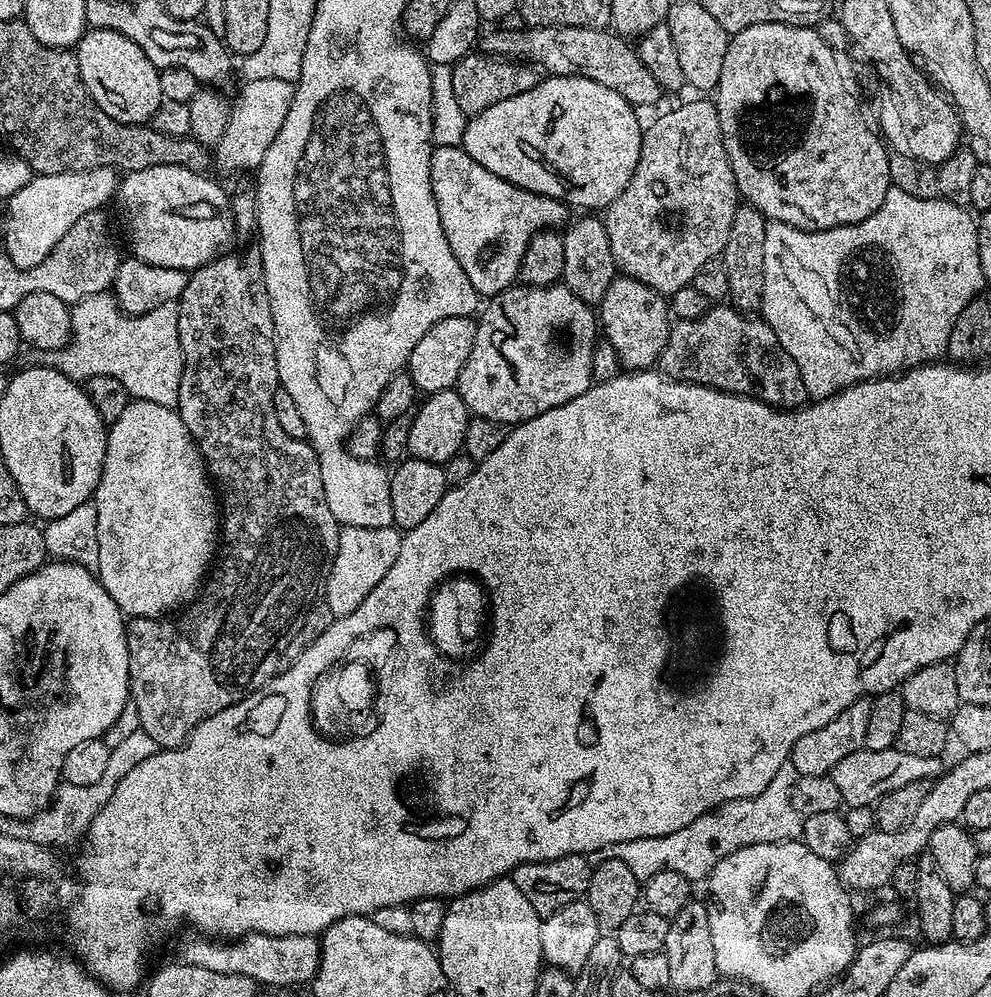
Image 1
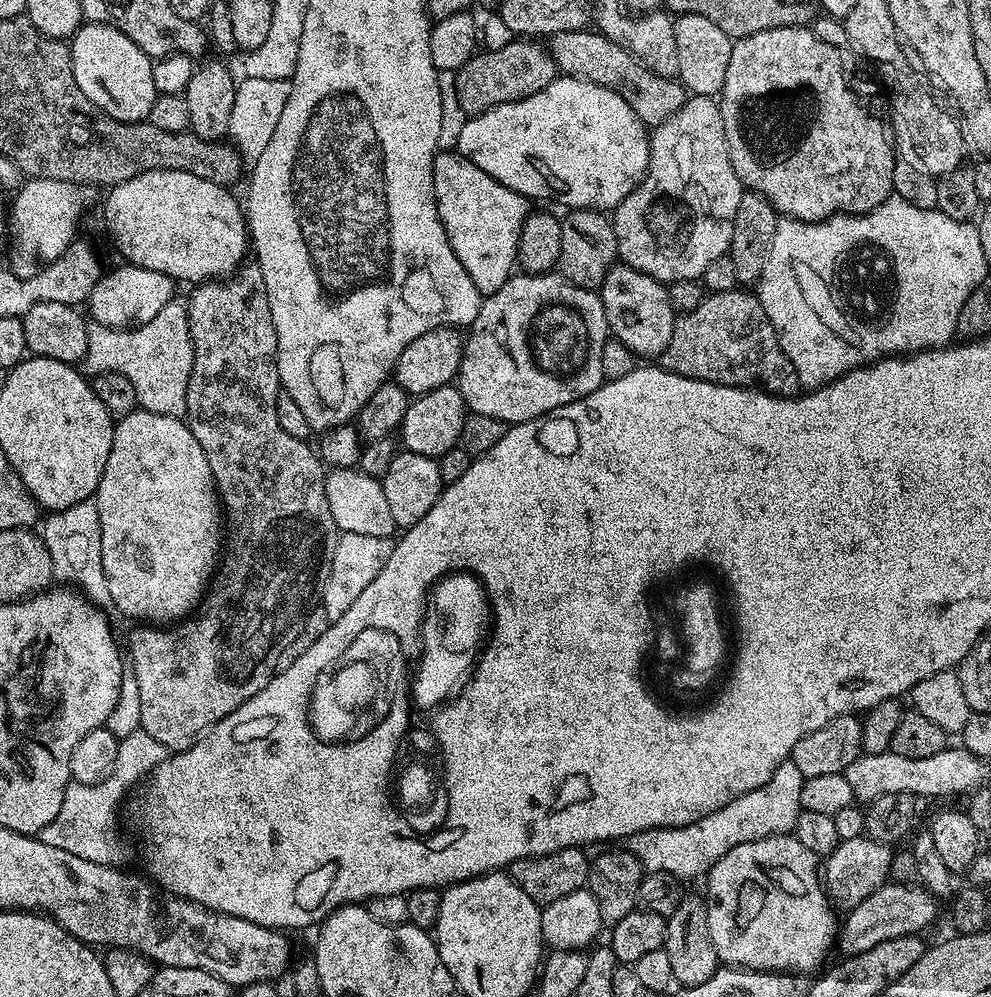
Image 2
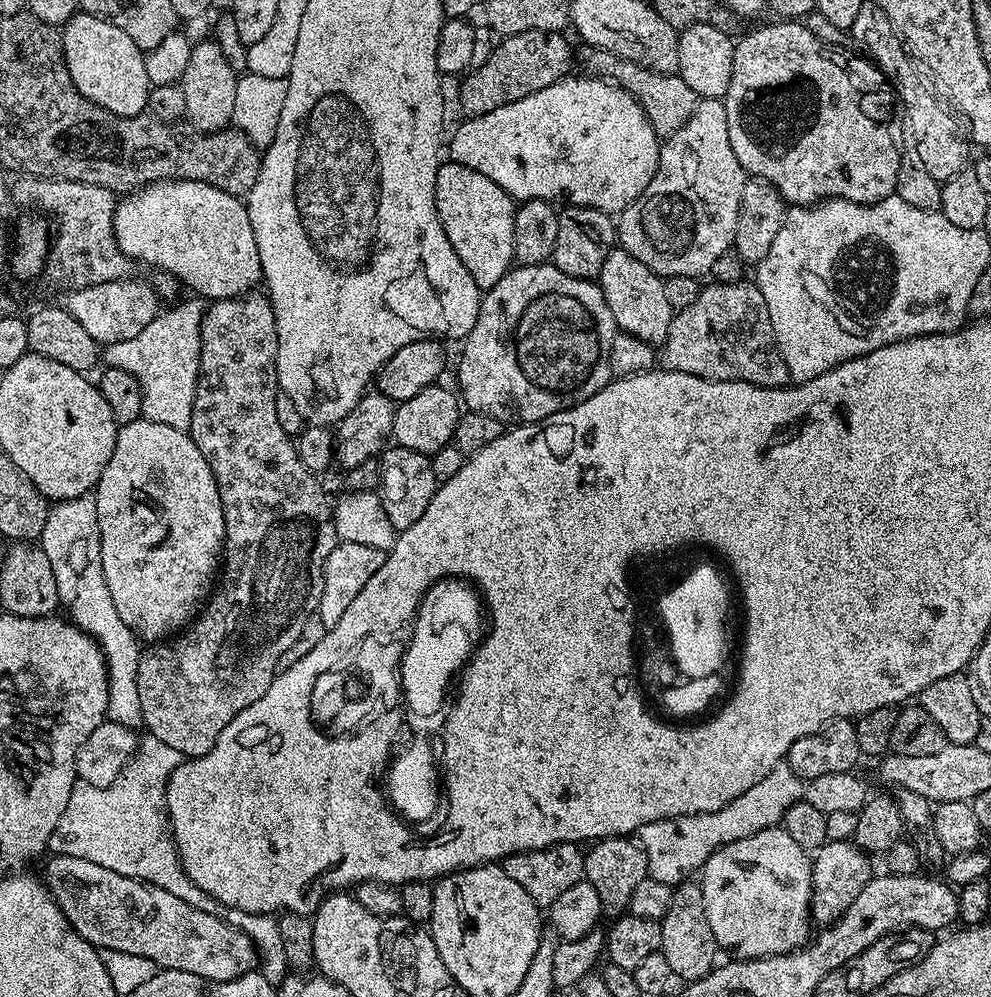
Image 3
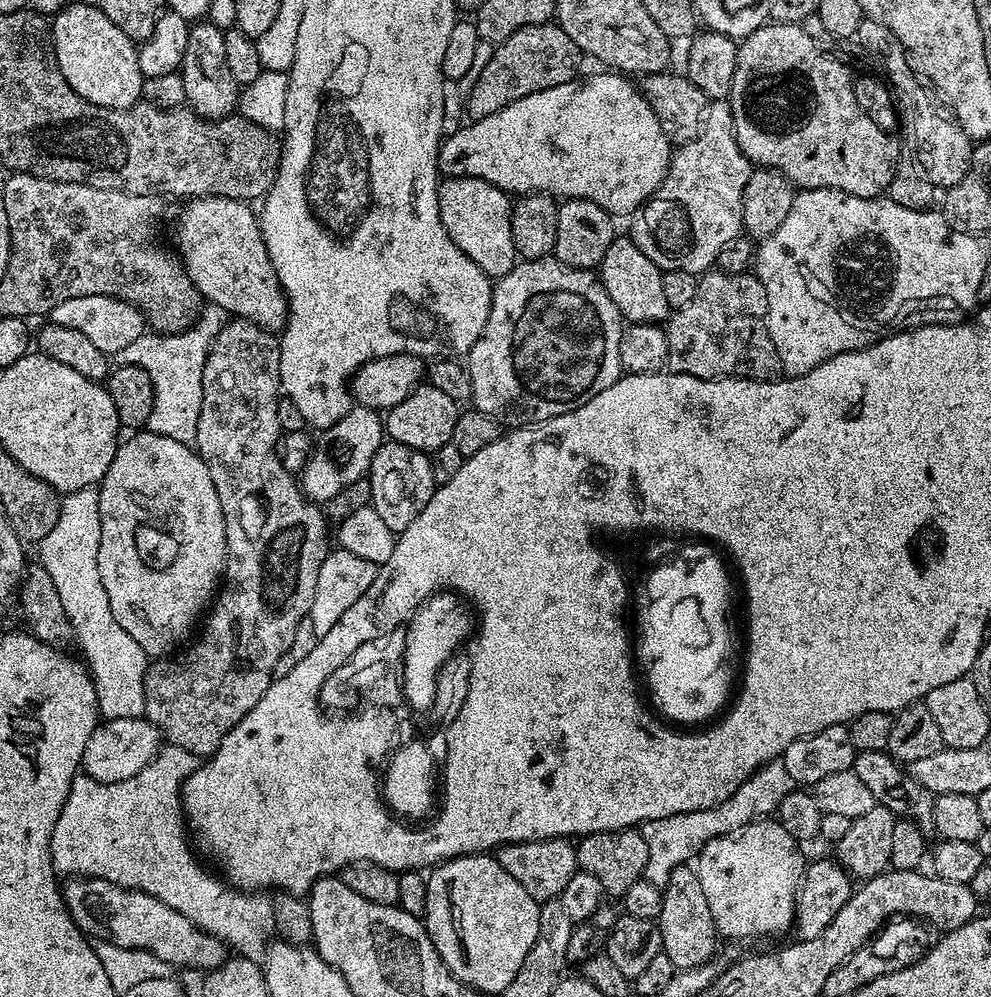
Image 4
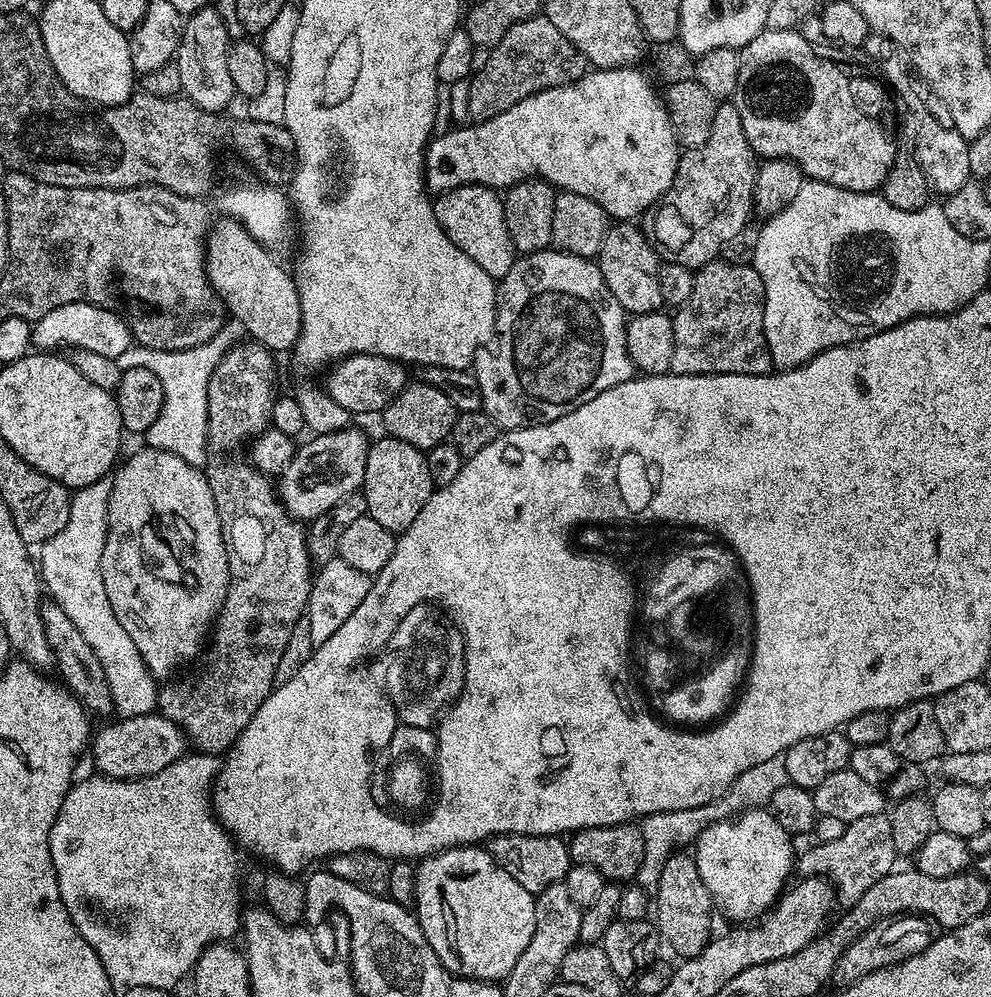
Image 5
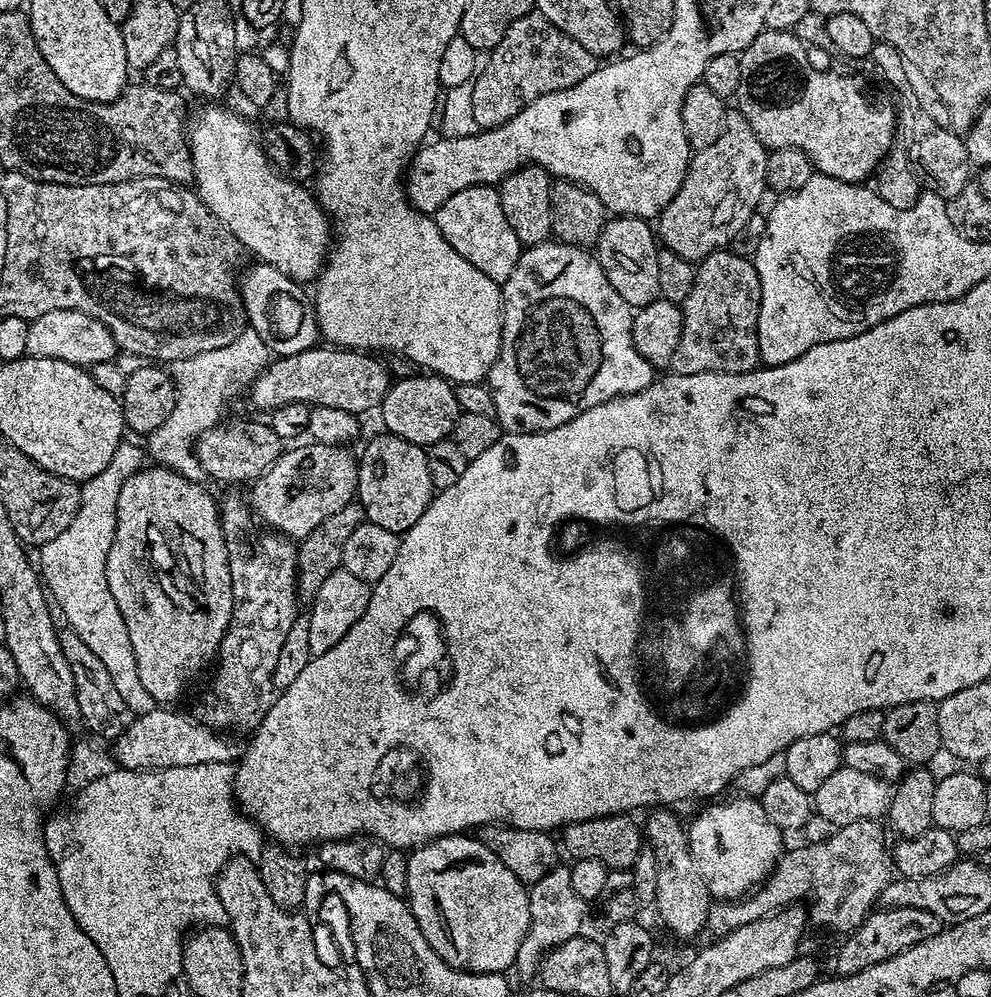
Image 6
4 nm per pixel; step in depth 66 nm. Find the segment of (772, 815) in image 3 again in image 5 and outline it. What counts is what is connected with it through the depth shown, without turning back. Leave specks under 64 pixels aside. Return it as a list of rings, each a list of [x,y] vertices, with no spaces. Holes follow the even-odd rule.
[[[775,756],[768,759],[767,762],[758,762],[758,766],[750,766],[750,770],[738,774],[738,778],[734,778],[734,782],[726,790],[726,794],[719,796],[713,804],[698,806],[690,810],[659,812],[643,817],[639,830],[644,839],[644,853],[642,854],[642,866],[638,866],[635,883],[650,894],[655,893],[658,878],[662,878],[662,866],[666,866],[673,852],[695,842],[702,834],[702,830],[706,830],[708,824],[717,824],[719,820],[730,820],[742,812],[747,812],[750,808],[771,805],[774,793],[782,790],[782,786],[786,786],[789,782],[783,756]]]

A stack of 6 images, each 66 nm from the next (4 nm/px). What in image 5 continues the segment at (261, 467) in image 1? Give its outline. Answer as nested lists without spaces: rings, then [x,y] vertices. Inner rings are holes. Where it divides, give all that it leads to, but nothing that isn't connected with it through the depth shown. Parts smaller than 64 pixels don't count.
[[[237,343],[228,349],[228,353],[218,362],[208,387],[208,450],[211,456],[206,475],[214,494],[214,506],[218,510],[224,545],[228,551],[228,593],[210,636],[208,664],[202,665],[200,672],[177,684],[165,683],[156,693],[159,715],[177,724],[185,737],[197,744],[195,747],[199,751],[209,754],[227,753],[242,730],[246,730],[250,718],[258,714],[258,706],[262,706],[262,702],[266,702],[271,694],[276,684],[278,658],[282,658],[282,650],[286,650],[286,642],[290,642],[294,626],[305,615],[314,579],[314,565],[308,554],[305,525],[291,516],[281,504],[279,495],[274,491],[273,481],[271,484],[268,481],[271,479],[259,472],[247,459],[231,460],[224,456],[242,447],[244,443],[245,447],[269,427],[272,403],[278,395],[277,357],[259,343],[247,343]]]

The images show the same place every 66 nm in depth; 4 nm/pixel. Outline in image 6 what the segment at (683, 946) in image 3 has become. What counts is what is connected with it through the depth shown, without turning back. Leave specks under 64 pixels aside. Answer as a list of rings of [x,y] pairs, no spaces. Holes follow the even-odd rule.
[[[661,806],[649,811],[648,828],[646,824],[646,844],[656,856],[658,870],[658,890],[656,891],[655,911],[660,911],[660,920],[680,940],[702,933],[708,926],[708,912],[713,906],[713,899],[708,895],[706,882],[698,874],[698,865],[694,863],[692,851],[688,845],[685,821],[675,816],[675,811]]]

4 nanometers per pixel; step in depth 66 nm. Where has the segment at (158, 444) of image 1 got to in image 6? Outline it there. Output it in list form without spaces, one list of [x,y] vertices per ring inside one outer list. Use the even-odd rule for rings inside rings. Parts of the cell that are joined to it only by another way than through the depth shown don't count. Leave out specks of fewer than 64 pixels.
[[[159,466],[141,467],[139,472],[129,478],[118,494],[118,510],[116,511],[116,529],[114,542],[106,558],[106,582],[110,586],[110,594],[114,594],[114,602],[118,602],[118,610],[122,614],[122,622],[126,622],[126,630],[130,634],[130,646],[134,646],[134,662],[138,662],[138,678],[142,678],[142,686],[150,693],[150,698],[156,700],[157,705],[168,706],[184,692],[184,687],[203,670],[217,659],[220,643],[228,629],[232,617],[232,583],[230,582],[230,545],[224,539],[224,532],[220,529],[220,513],[217,501],[212,501],[210,493],[204,489],[203,483],[195,484],[182,474],[169,468]]]

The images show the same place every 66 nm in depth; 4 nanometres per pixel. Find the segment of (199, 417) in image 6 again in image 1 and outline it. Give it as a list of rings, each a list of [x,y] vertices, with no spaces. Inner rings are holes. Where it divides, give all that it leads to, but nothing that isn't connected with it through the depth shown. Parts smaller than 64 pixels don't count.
[[[106,291],[90,298],[82,298],[77,304],[71,305],[71,310],[72,339],[59,352],[51,353],[51,367],[77,382],[87,382],[95,376],[118,378],[118,382],[126,386],[131,399],[158,402],[167,408],[175,408],[184,369],[184,355],[178,338],[180,309],[175,303],[163,304],[141,316],[129,316],[128,313],[120,311],[115,295]]]

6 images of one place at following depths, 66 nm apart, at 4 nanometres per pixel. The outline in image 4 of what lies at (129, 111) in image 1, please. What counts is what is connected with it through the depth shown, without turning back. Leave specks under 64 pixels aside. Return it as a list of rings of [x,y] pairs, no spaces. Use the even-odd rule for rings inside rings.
[[[70,2],[50,20],[52,53],[56,55],[62,78],[74,91],[91,104],[103,108],[133,108],[141,103],[144,75],[138,70],[137,45],[102,10],[87,2]]]

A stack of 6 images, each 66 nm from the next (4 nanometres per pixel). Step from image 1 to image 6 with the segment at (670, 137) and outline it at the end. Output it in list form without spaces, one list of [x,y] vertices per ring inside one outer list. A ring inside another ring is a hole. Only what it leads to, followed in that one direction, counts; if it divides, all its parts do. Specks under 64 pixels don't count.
[[[728,110],[724,114],[722,134],[718,134],[718,142],[706,146],[706,150],[696,152],[692,161],[688,163],[686,178],[674,194],[674,198],[663,210],[661,210],[658,223],[658,240],[661,245],[682,258],[699,262],[706,259],[711,252],[727,249],[731,245],[734,234],[746,226],[746,218],[750,218],[761,207],[760,199],[766,193],[768,175],[766,174],[766,162],[768,161],[769,149],[754,134],[750,122],[738,110]]]

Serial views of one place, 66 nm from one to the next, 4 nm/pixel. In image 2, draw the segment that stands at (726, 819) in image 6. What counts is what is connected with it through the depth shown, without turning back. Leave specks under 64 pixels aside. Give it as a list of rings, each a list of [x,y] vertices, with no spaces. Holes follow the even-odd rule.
[[[795,834],[771,836],[734,846],[730,854],[718,858],[716,865],[707,872],[707,880],[710,942],[714,942],[716,959],[721,965],[752,968],[756,972],[815,973],[837,943],[838,916],[836,920],[837,913],[824,890],[817,853],[806,850]]]

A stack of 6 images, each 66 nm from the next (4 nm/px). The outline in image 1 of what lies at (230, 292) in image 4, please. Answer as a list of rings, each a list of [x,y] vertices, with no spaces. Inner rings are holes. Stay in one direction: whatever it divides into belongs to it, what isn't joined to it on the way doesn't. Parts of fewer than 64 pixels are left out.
[[[150,166],[127,173],[117,188],[116,203],[122,212],[133,257],[147,264],[166,266],[168,269],[195,271],[212,259],[216,259],[235,237],[231,199],[223,188],[209,179],[205,173],[182,166]]]

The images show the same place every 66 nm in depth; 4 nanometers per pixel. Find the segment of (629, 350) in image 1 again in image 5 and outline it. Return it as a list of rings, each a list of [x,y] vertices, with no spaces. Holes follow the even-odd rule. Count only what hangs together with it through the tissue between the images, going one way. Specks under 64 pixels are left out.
[[[616,222],[609,227],[606,238],[600,247],[598,263],[602,270],[602,278],[606,278],[606,286],[610,294],[621,306],[625,313],[637,316],[659,312],[665,307],[662,289],[658,286],[658,270],[662,263],[656,255],[651,239],[632,222]]]

